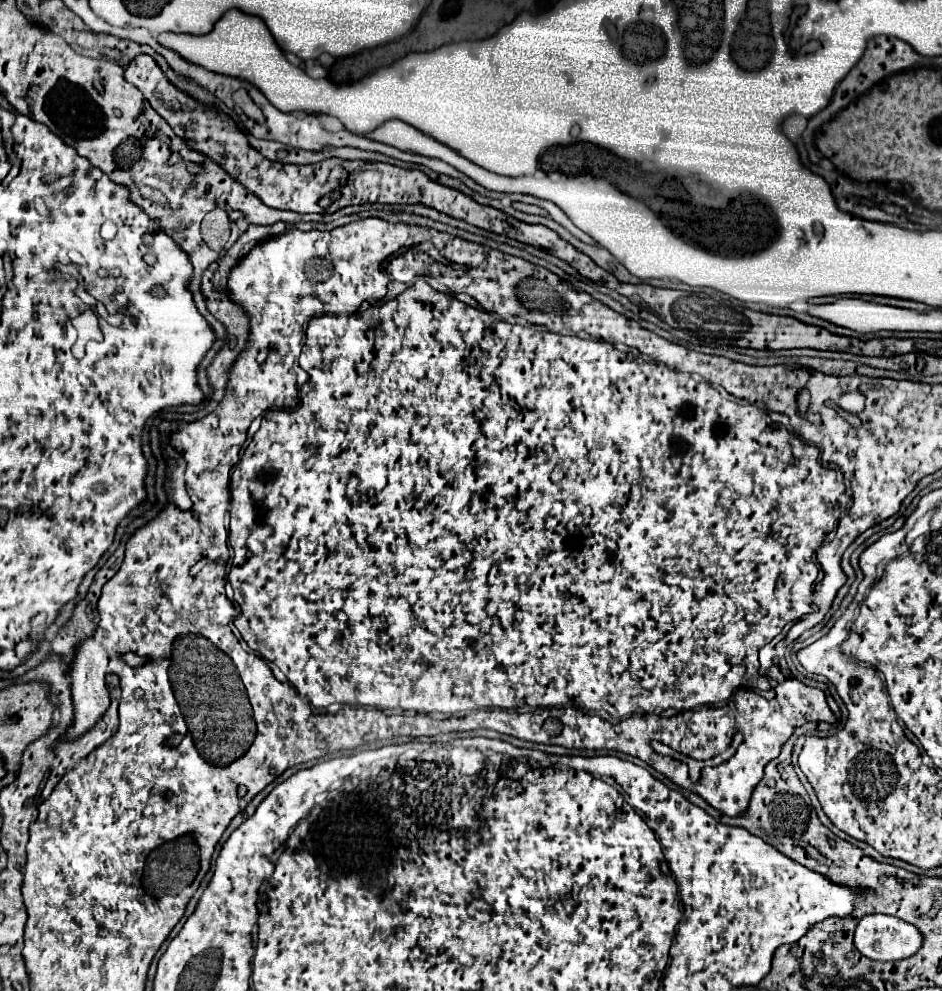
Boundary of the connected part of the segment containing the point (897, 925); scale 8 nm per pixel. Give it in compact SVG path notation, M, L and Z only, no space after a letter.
M872 914L859 919L853 943L867 959L899 961L917 953L923 937L913 925L897 917Z

